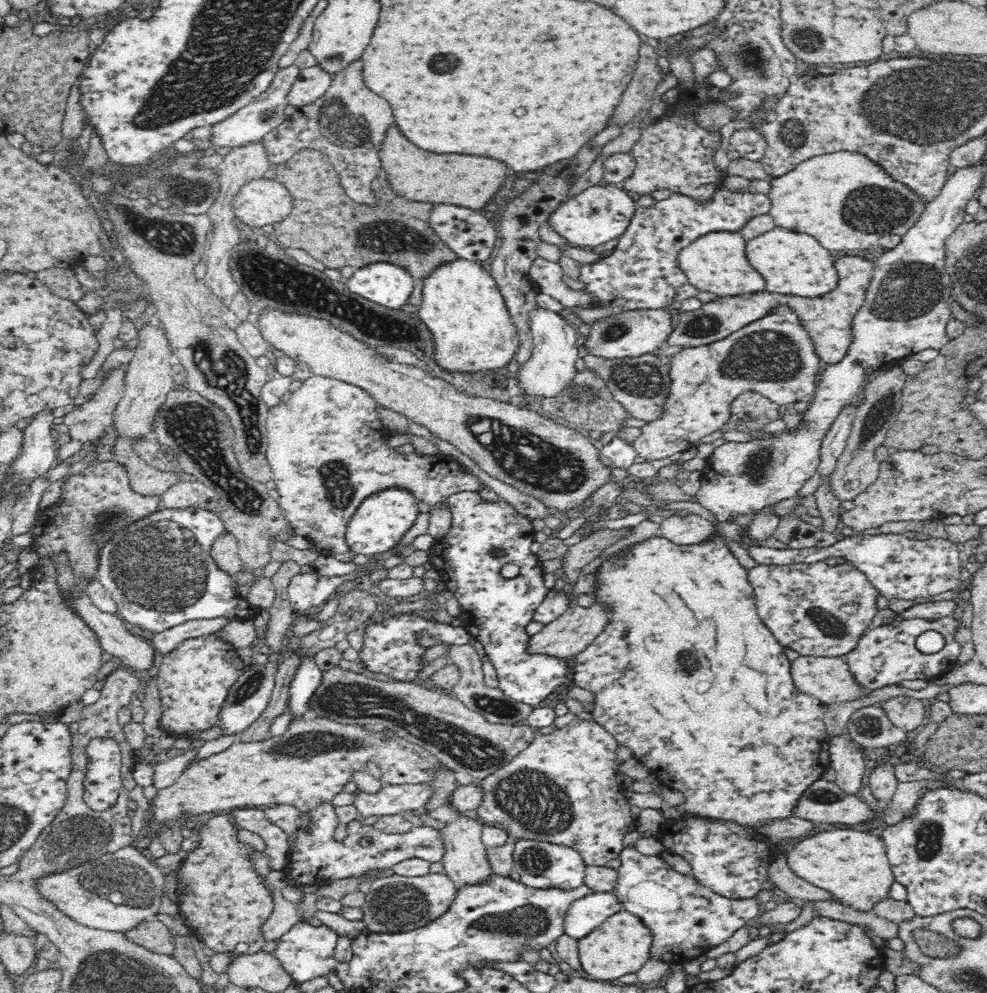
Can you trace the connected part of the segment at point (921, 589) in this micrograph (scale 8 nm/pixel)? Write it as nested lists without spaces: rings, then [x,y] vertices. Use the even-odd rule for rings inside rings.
[[[852,534],[842,537],[832,546],[801,549],[774,549],[746,545],[750,558],[758,565],[793,565],[796,563],[812,564],[828,558],[843,558],[846,563],[855,566],[875,589],[889,601],[891,599],[914,600],[921,597],[934,597],[943,592],[960,589],[960,570],[965,561],[952,540],[930,538],[918,540],[907,538],[903,534]]]

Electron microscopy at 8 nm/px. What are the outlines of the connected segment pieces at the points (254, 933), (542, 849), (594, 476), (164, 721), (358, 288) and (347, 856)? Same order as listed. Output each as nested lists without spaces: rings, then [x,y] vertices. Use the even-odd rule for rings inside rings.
[[[228,813],[211,817],[201,826],[200,842],[187,854],[176,877],[180,919],[205,946],[228,955],[243,948],[247,954],[262,951],[267,942],[264,924],[274,912],[272,892],[254,865],[255,848],[241,841],[239,829]]]
[[[516,840],[513,873],[515,878],[524,886],[540,890],[574,890],[584,885],[586,870],[587,864],[582,859],[582,855],[573,848],[555,845],[550,842]]]
[[[266,310],[258,320],[252,320],[262,338],[274,349],[308,364],[316,375],[361,386],[380,406],[426,426],[430,436],[454,445],[490,476],[540,499],[549,507],[570,510],[587,504],[588,514],[595,514],[600,508],[614,505],[622,494],[622,481],[611,481],[609,465],[600,456],[598,444],[579,429],[565,427],[500,397],[480,398],[462,392],[454,383],[434,377],[412,364],[392,362],[386,354],[324,318]]]
[[[210,635],[184,641],[172,652],[158,657],[156,663],[159,668],[155,683],[162,709],[160,729],[178,737],[219,726],[230,688],[247,670],[237,650],[222,638]]]
[[[378,261],[366,263],[344,280],[350,291],[388,308],[407,307],[416,278],[405,266]]]
[[[330,803],[318,806],[312,814],[313,822],[310,832],[298,830],[298,840],[296,846],[288,850],[288,864],[283,867],[287,881],[294,886],[310,886],[319,884],[322,880],[340,880],[362,876],[368,872],[368,869],[384,869],[386,867],[392,870],[392,867],[399,862],[420,858],[432,862],[441,862],[446,854],[446,841],[444,833],[440,829],[432,826],[412,827],[409,831],[403,833],[385,833],[378,830],[373,825],[364,825],[359,819],[348,822],[348,836],[344,840],[336,840],[334,832],[340,826],[339,818],[335,813],[335,807]],[[362,840],[370,840],[371,844],[362,846]]]

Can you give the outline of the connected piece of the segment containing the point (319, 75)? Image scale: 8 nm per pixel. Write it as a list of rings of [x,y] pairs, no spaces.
[[[320,65],[300,71],[288,94],[289,104],[296,109],[316,102],[330,88],[332,75]]]

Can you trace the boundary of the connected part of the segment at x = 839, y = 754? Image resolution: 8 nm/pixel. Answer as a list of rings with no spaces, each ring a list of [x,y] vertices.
[[[830,736],[827,741],[830,767],[837,772],[835,783],[848,793],[858,794],[862,789],[865,768],[860,747],[842,736]]]

